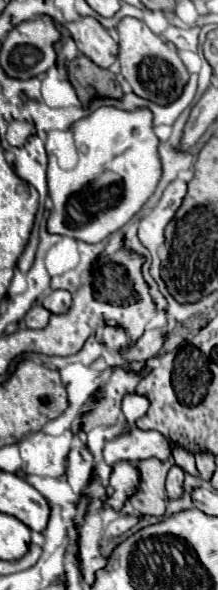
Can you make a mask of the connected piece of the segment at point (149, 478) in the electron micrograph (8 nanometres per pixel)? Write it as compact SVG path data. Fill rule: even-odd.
M173 457L165 461L147 459L147 461L137 461L135 465L141 471L141 487L129 499L129 503L143 515L165 515L165 507L167 507L165 479L169 469L175 465L175 459Z

